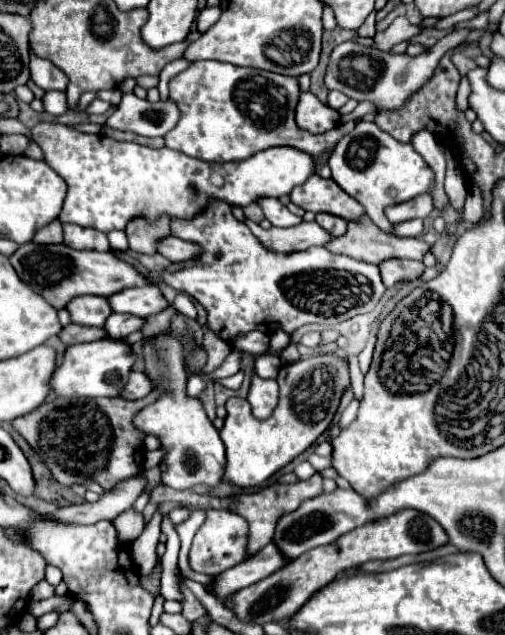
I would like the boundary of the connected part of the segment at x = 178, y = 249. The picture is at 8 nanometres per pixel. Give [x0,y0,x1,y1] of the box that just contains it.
[158,236,200,262]

